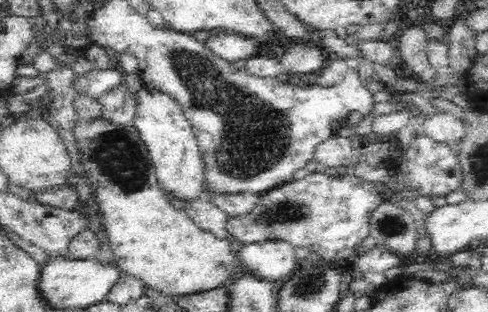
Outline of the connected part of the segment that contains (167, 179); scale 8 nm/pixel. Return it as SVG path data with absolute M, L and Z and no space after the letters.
M143 83L133 96L136 108L132 126L136 127L147 146L161 189L181 200L201 197L205 185L203 160L195 132L185 116L183 106L175 96L171 96L171 92Z

